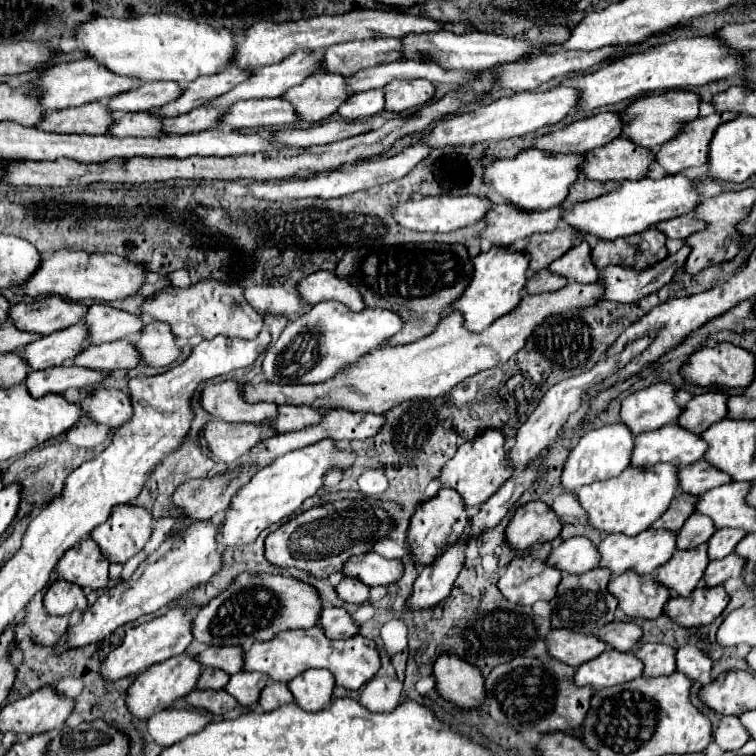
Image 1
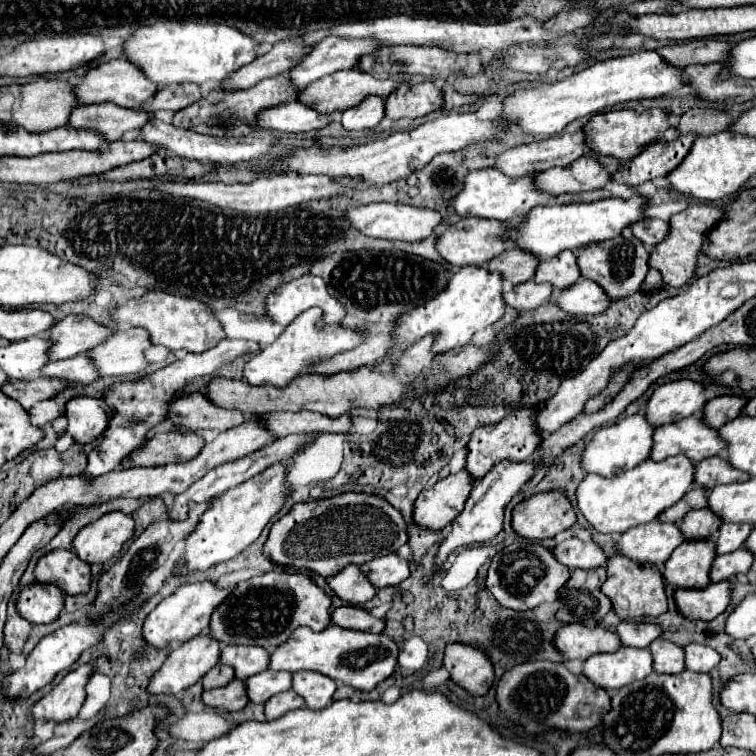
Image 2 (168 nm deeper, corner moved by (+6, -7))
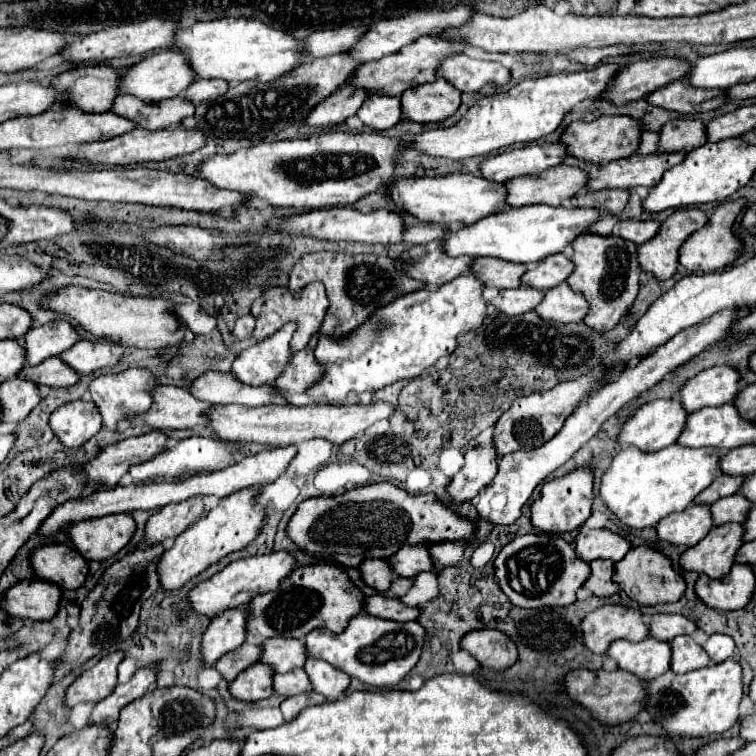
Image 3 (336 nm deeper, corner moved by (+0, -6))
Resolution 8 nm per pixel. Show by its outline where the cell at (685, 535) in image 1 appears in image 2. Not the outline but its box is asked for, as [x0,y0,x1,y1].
[678,509,720,541]

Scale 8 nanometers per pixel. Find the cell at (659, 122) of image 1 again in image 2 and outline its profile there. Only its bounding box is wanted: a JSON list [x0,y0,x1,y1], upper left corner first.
[584,107,670,161]

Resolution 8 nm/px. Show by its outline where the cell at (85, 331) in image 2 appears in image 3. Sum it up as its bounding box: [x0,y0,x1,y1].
[24,320,78,366]

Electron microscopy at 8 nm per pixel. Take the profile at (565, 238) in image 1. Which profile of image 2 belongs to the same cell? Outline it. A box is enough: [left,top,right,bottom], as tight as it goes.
[488,247,540,285]

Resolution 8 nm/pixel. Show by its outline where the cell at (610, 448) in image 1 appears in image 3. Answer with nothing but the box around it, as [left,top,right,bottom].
[618,400,688,450]

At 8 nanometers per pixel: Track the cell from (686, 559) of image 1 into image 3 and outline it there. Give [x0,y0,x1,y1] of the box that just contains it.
[680,524,744,578]

